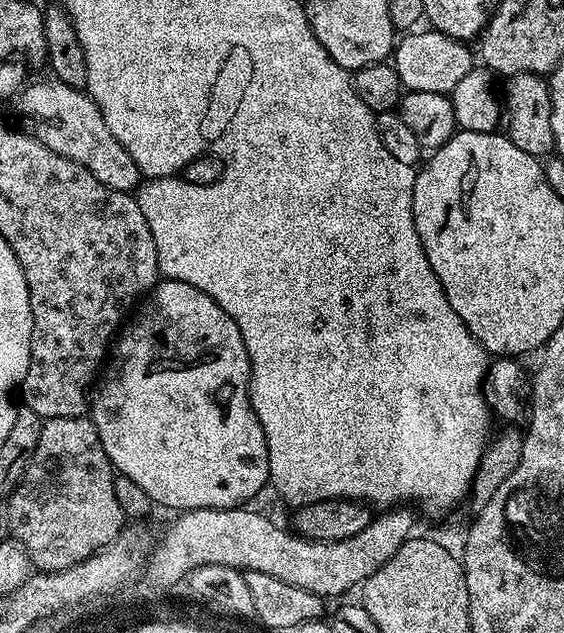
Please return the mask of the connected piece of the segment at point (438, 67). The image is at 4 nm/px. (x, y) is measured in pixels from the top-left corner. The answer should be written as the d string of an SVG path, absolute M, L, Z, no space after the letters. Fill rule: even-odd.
M431 28L408 32L395 43L394 65L405 91L438 92L451 95L474 65L474 54L459 38L451 38Z

